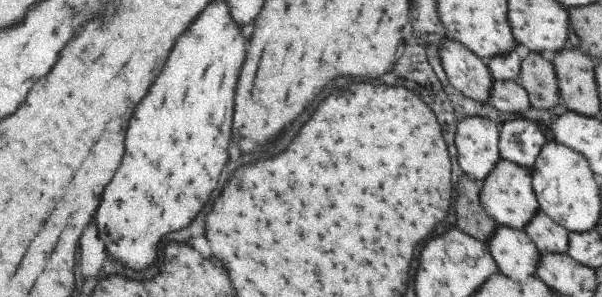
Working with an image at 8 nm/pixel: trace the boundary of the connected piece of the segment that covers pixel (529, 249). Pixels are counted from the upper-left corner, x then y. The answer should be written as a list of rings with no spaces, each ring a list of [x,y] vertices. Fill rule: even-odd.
[[[497,225],[486,243],[499,269],[507,277],[523,281],[534,275],[541,253],[525,230]]]

